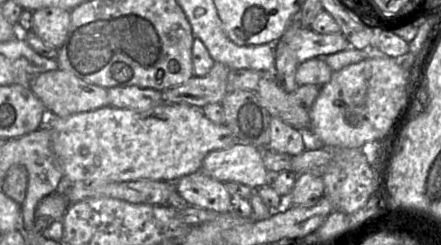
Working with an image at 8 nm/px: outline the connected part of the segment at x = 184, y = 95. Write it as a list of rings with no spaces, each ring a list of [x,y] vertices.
[[[215,61],[207,75],[193,76],[179,86],[163,90],[163,102],[185,103],[197,108],[210,103],[221,103],[227,95],[230,70],[227,65]]]

